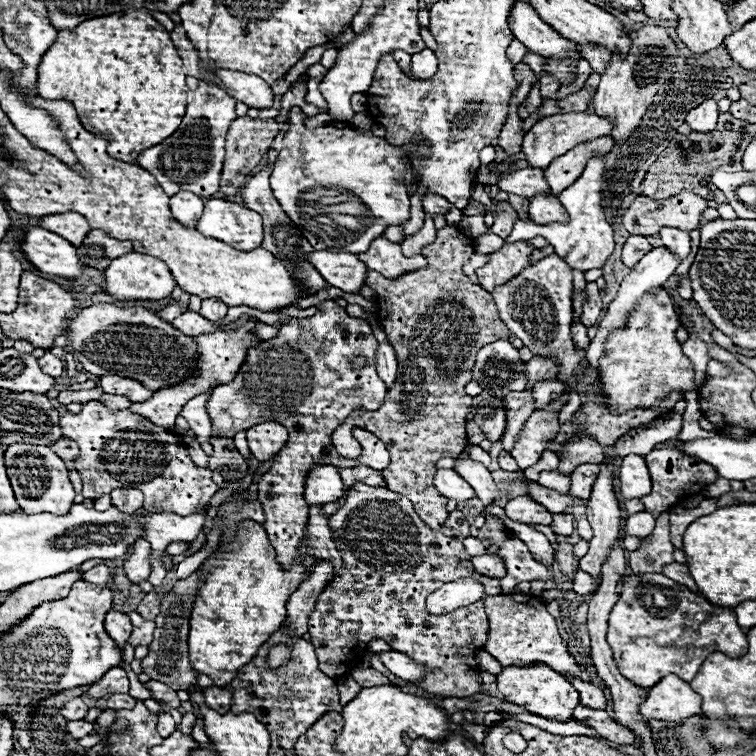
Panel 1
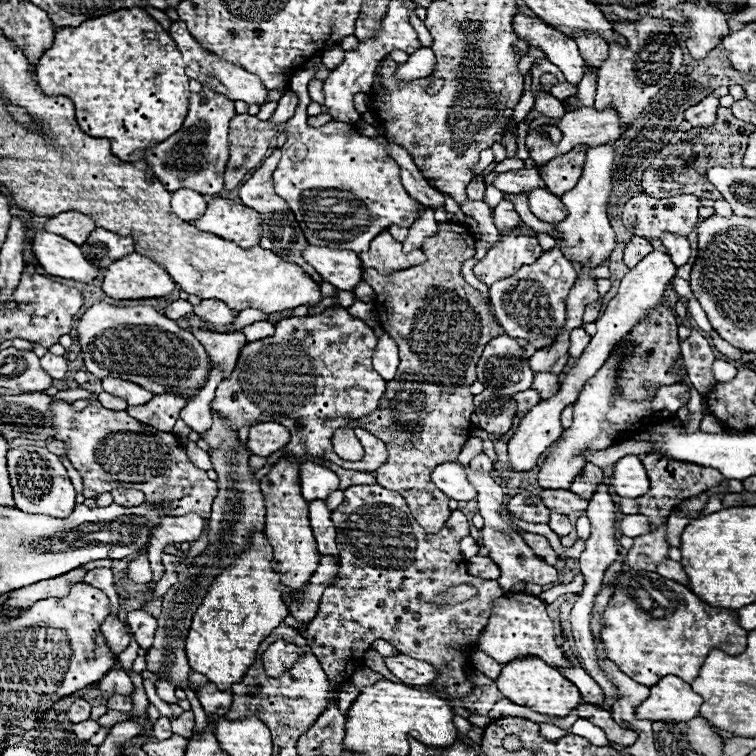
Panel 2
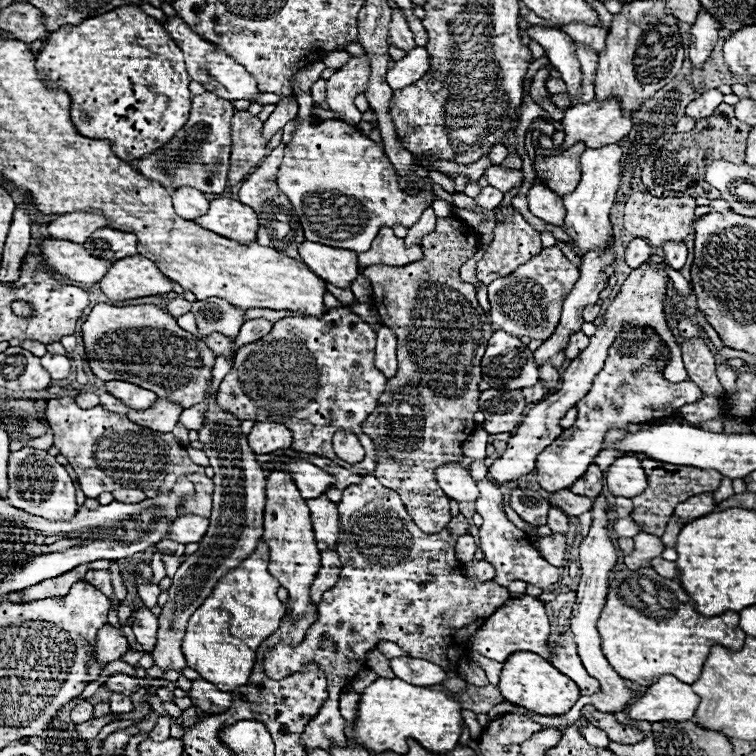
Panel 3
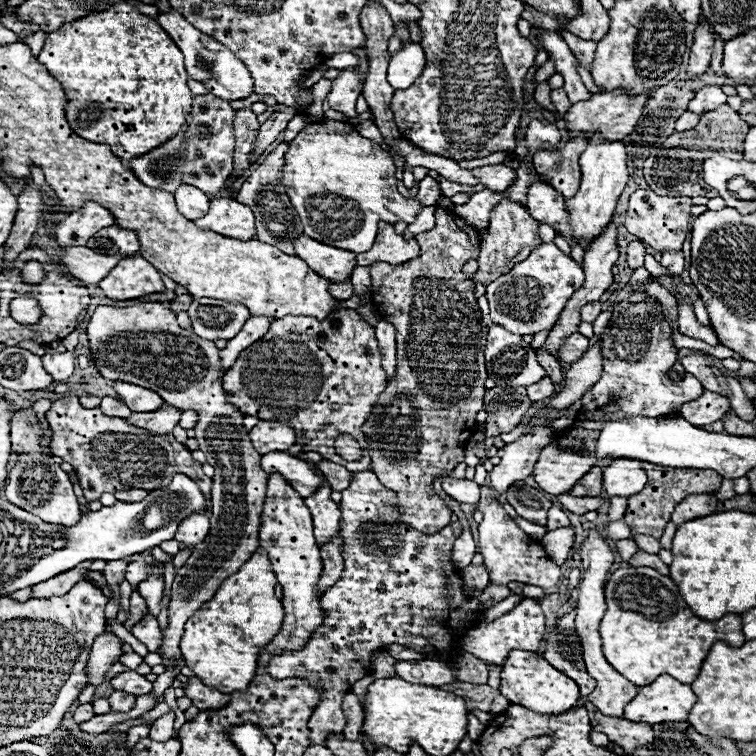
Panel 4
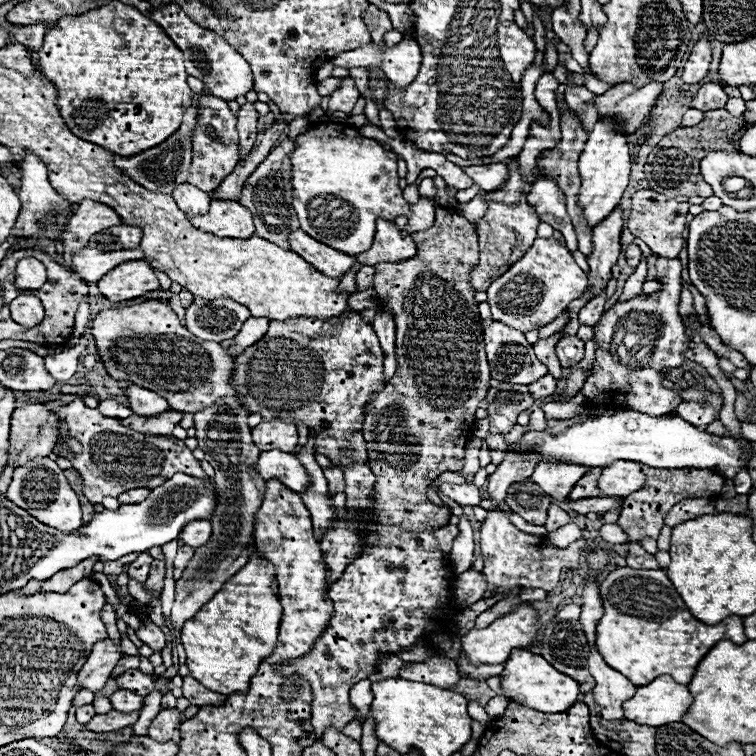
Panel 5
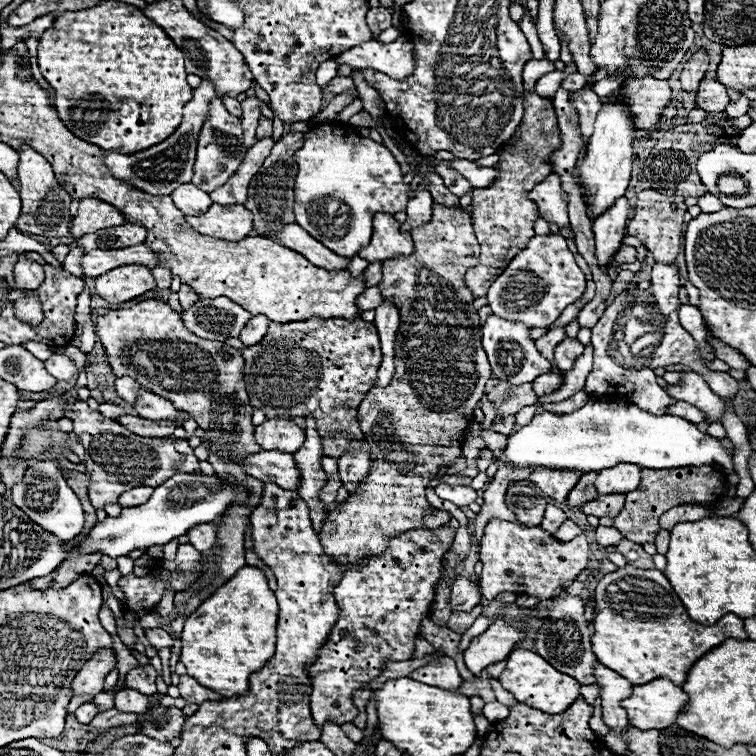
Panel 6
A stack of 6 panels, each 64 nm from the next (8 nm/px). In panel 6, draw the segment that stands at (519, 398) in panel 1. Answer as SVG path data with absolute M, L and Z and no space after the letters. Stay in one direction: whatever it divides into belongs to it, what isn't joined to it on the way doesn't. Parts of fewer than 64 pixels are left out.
M548 372L548 374L540 376L540 378L536 378L536 382L532 382L532 384L534 384L538 396L544 396L544 394L550 394L550 392L558 390L564 384L564 376Z

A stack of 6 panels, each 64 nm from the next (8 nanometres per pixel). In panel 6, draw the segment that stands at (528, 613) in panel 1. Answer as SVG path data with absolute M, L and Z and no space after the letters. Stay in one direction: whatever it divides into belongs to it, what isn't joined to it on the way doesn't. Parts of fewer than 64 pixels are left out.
M496 620L488 626L488 630L476 638L472 638L470 646L464 650L464 664L474 674L480 676L480 672L500 660L506 660L506 656L512 652L514 644L526 636L526 624L516 622L516 626L508 626L504 620Z

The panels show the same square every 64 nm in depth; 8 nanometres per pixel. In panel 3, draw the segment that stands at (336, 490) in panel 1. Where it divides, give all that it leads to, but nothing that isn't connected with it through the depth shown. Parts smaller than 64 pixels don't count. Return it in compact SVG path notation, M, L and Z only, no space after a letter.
M272 458L272 460L266 462L266 468L268 470L280 468L280 470L290 472L290 476L292 476L294 484L298 486L302 498L306 498L306 500L308 498L318 498L324 490L328 490L334 484L334 478L328 472L320 470L318 466L314 466L314 464L306 462L306 460Z

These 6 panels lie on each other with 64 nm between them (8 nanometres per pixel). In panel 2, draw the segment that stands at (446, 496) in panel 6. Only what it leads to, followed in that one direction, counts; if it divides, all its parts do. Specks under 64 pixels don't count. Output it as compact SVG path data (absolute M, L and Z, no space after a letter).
M448 462L448 464L436 466L432 472L432 482L452 500L468 502L468 500L476 498L476 490L466 478L464 464Z

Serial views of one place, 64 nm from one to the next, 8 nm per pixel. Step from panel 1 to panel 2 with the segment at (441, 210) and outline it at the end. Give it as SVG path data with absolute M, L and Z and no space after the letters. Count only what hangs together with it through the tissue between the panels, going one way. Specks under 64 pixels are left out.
M388 142L388 154L396 160L396 164L400 166L400 174L402 174L402 184L408 190L408 194L412 198L416 198L422 206L426 208L438 208L444 206L444 196L434 190L426 178L422 176L422 172L416 168L416 164L412 162L412 156L398 144Z

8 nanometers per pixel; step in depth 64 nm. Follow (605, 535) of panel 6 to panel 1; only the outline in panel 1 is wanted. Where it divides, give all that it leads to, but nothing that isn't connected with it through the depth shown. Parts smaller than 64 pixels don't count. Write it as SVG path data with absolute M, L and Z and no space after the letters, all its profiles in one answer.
M636 512L636 514L630 514L626 518L626 534L628 536L644 536L644 534L650 534L652 532L652 526L654 526L654 516L648 514L648 512Z

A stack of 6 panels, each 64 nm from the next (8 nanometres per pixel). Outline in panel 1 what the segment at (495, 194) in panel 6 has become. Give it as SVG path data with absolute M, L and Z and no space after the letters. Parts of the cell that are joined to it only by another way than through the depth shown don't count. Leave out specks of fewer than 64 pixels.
M524 240L504 244L498 252L492 252L488 262L476 270L478 282L484 290L492 292L494 286L500 282L508 282L508 278L514 278L524 270L524 266L530 266L530 254L536 250L536 246L530 246Z

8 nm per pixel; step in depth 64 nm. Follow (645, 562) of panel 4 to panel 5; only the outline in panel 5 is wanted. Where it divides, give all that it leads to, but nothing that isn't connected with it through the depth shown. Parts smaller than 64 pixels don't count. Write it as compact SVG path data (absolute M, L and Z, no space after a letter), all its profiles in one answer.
M628 542L628 556L626 556L628 566L632 568L648 568L648 570L658 570L658 562L652 554L648 554L638 542Z

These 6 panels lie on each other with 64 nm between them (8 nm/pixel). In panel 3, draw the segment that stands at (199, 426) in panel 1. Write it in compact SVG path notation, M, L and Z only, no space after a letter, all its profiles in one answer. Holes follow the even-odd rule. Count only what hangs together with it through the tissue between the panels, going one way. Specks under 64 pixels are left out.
M218 356L216 358L216 366L212 370L212 390L216 390L220 386L222 378L230 372L232 364L234 364L234 358L226 358L226 356ZM192 406L184 410L180 416L180 424L188 430L198 430L198 426L202 426L202 420L204 420L204 406Z

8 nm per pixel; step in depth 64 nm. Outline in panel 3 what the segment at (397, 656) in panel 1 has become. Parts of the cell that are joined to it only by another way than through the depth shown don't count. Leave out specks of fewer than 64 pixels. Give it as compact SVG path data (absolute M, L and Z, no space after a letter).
M394 658L390 660L390 666L396 674L396 678L404 682L412 682L416 686L436 686L442 684L448 674L438 664L432 664L428 660L418 658Z

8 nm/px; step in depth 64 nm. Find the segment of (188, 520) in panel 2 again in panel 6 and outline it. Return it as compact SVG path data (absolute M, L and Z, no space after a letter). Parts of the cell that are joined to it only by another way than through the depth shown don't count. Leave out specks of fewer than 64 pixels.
M212 524L194 526L192 530L188 530L188 538L188 544L196 546L196 550L200 550L202 554L210 554L210 550L216 546L216 530Z

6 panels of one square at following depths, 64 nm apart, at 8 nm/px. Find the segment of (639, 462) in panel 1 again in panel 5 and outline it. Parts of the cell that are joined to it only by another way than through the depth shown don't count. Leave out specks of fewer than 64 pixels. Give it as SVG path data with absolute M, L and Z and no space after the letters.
M614 462L604 468L598 478L598 490L602 496L626 498L640 490L640 486L644 486L644 474L638 462Z

